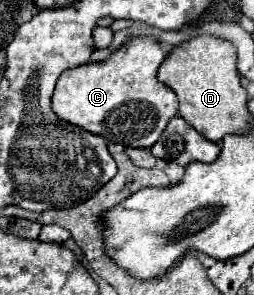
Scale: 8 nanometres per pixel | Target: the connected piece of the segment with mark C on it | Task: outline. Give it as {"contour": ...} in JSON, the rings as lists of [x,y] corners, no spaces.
{"contour":[[[134,36],[106,60],[62,72],[52,96],[52,110],[62,120],[98,134],[108,142],[120,142],[130,148],[150,148],[166,124],[178,114],[176,94],[156,78],[166,56],[156,38]]]}

